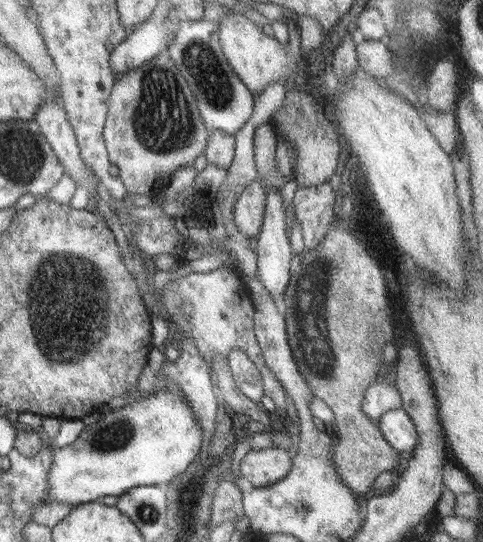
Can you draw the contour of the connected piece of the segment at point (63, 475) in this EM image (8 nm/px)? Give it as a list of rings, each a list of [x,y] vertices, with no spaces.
[[[170,382],[156,394],[148,394],[146,398],[138,398],[106,415],[102,414],[96,423],[86,425],[70,446],[53,447],[45,500],[47,503],[71,504],[76,507],[95,502],[104,496],[120,497],[138,486],[166,484],[182,474],[188,464],[196,464],[203,444],[202,428],[196,422],[192,408],[186,404],[182,390]]]

